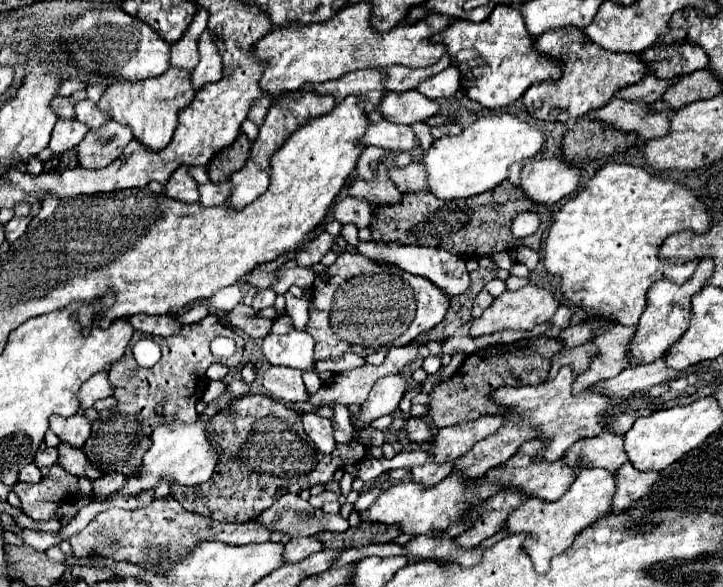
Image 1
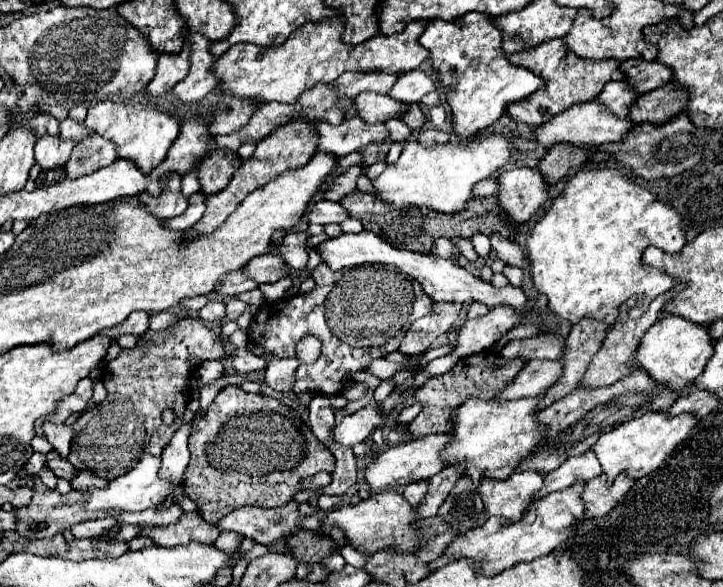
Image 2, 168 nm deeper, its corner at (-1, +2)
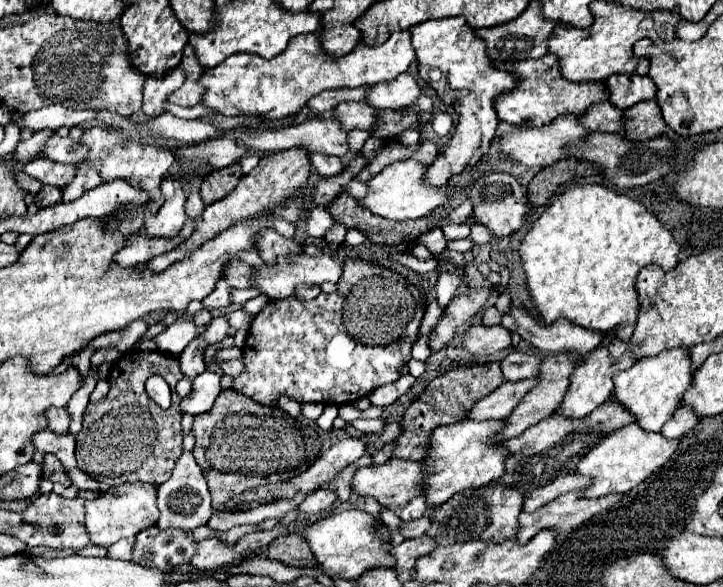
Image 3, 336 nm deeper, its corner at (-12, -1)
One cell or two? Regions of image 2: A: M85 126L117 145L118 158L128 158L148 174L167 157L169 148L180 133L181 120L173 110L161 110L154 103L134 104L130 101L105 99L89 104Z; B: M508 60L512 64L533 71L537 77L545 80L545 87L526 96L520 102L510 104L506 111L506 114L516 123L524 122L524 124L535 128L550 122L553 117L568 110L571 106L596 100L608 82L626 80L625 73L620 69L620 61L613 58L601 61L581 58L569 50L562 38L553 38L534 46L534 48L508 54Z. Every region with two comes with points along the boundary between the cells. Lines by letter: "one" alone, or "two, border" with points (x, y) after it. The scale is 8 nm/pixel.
A: one
B: one

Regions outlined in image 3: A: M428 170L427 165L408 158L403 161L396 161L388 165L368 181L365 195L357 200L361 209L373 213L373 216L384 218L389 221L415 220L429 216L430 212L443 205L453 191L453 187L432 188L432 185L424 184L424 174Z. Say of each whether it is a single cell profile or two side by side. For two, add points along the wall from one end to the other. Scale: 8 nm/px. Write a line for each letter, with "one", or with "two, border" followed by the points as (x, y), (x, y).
A: one

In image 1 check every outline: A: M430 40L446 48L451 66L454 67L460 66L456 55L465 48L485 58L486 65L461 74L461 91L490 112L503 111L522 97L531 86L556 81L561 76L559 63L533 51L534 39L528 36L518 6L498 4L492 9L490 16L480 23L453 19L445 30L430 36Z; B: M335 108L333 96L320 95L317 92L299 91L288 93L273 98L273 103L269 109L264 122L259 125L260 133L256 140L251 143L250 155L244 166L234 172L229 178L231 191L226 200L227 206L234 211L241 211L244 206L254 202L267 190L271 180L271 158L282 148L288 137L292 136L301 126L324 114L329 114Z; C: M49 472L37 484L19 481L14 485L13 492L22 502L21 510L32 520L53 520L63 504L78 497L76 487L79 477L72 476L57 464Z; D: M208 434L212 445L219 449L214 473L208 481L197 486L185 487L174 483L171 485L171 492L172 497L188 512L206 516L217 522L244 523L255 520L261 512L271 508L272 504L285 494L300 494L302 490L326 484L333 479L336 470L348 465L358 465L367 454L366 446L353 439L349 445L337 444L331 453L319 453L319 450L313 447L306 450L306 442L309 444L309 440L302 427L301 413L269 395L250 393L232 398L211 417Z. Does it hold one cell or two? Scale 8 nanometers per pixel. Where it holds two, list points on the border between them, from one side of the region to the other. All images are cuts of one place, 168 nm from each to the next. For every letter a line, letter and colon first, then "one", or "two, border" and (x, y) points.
A: one
B: one
C: one
D: one

